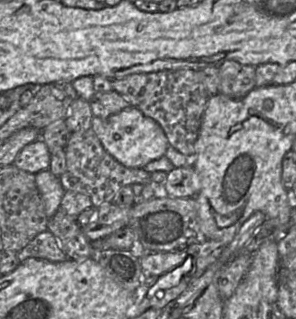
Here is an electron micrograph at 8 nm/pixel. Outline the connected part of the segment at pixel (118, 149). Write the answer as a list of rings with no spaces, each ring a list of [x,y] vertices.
[[[129,106],[122,112],[105,119],[94,116],[91,121],[91,128],[104,149],[128,168],[144,168],[148,163],[165,156],[169,147],[168,139],[162,127],[133,106]]]

